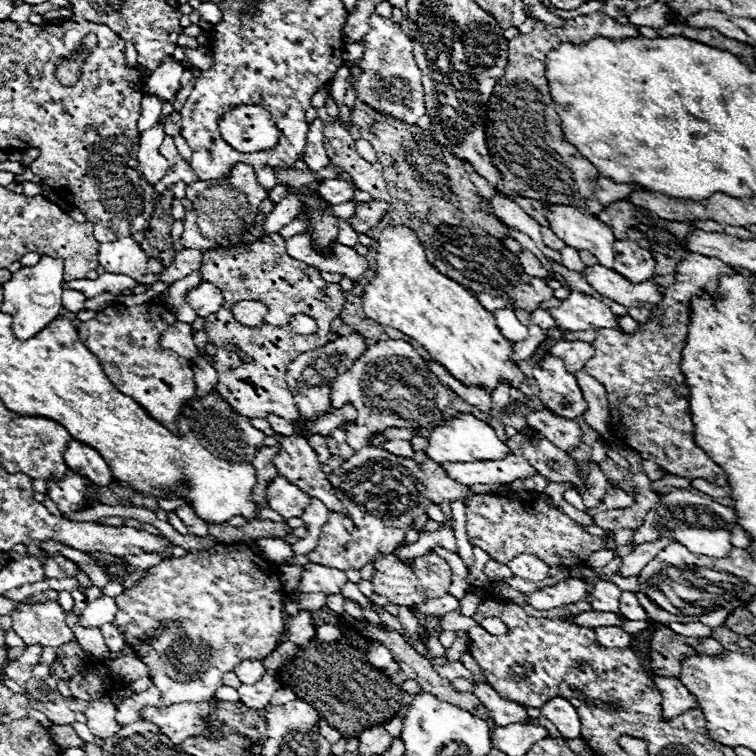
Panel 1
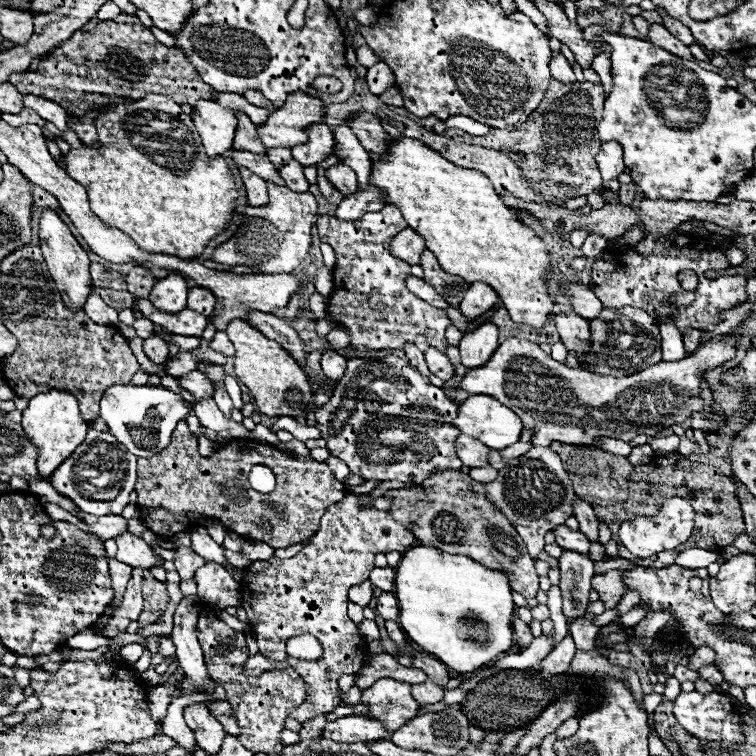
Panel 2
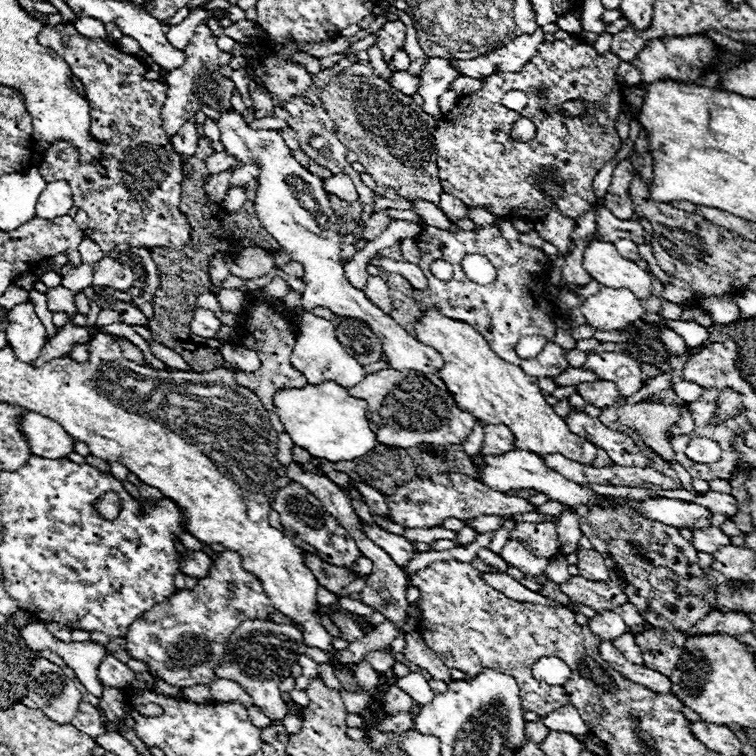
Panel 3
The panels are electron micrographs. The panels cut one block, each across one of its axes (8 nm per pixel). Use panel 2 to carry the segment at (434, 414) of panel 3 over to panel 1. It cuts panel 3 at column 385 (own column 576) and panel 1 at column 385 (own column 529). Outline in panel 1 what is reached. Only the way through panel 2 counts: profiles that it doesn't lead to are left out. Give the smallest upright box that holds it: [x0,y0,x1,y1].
[330,340,450,448]

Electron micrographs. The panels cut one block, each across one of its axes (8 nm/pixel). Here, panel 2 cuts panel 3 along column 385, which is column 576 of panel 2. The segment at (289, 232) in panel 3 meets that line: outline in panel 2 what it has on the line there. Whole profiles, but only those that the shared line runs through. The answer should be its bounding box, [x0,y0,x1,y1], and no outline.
[554,310,590,354]

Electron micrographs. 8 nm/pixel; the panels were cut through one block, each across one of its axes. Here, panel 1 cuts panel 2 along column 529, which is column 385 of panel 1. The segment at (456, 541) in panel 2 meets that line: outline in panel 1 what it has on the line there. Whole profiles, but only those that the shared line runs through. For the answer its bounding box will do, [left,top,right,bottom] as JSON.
[372,550,452,606]

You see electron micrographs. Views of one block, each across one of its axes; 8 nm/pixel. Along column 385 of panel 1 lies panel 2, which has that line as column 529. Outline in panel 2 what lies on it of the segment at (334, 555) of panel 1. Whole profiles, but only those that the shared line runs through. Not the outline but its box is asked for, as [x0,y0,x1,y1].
[484,446,576,558]

